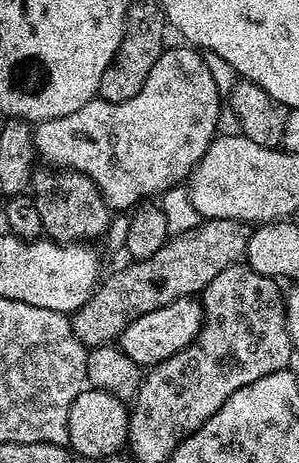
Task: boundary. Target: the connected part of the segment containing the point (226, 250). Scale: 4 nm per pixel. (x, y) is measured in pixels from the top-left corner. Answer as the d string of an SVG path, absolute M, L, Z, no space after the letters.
M207 218L183 234L167 238L164 248L148 256L148 260L130 260L123 270L107 273L88 301L69 315L72 332L88 348L104 346L119 338L132 320L181 298L201 295L202 289L212 284L224 268L237 266L245 259L250 231L245 222Z

